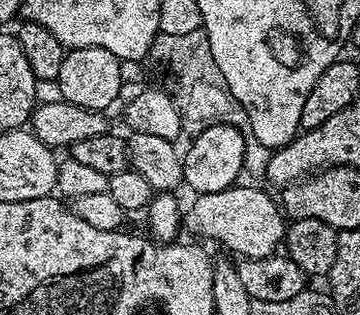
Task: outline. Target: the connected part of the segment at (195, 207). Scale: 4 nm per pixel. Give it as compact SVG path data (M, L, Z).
M233 186L226 190L218 190L214 194L199 194L192 204L192 209L187 209L186 224L193 228L200 236L208 240L217 240L225 244L232 252L237 252L237 257L253 260L254 258L266 258L277 251L276 248L285 243L286 240L286 219L280 213L280 208L260 188L240 188Z

